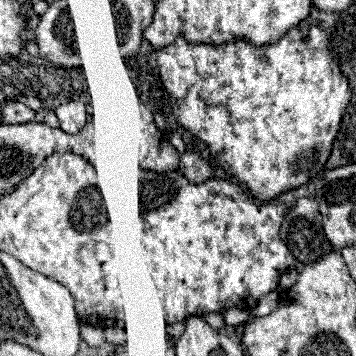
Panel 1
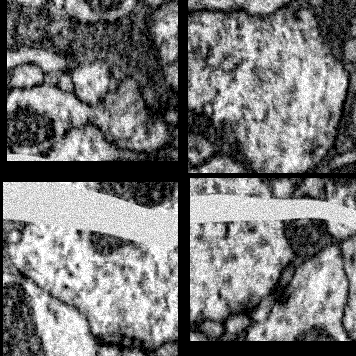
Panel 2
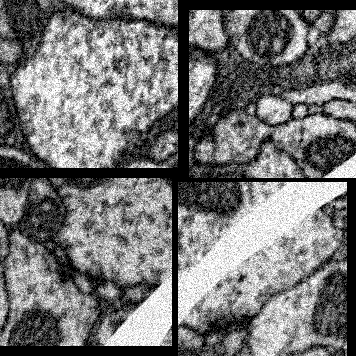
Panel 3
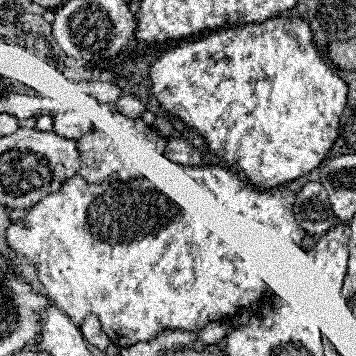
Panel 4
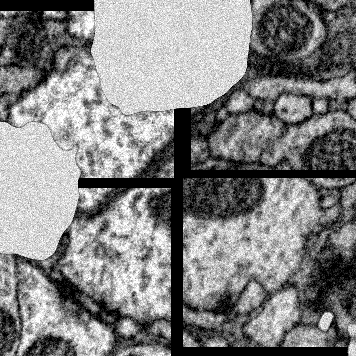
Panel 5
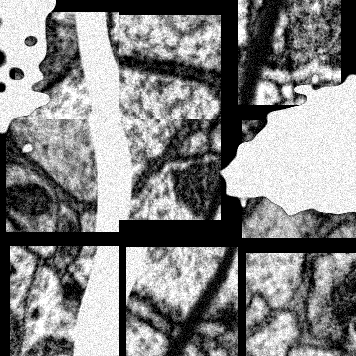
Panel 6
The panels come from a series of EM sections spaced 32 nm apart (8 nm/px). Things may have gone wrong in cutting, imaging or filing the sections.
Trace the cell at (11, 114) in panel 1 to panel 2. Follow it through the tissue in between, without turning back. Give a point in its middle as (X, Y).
(25, 76)

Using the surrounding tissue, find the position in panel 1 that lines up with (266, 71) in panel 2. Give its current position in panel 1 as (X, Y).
(263, 97)

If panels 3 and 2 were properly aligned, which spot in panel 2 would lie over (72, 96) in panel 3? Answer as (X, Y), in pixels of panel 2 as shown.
(288, 92)

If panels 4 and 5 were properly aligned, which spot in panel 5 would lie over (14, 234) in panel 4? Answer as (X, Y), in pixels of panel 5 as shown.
(337, 211)

